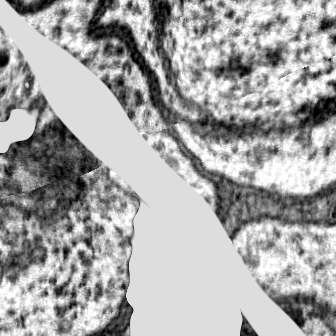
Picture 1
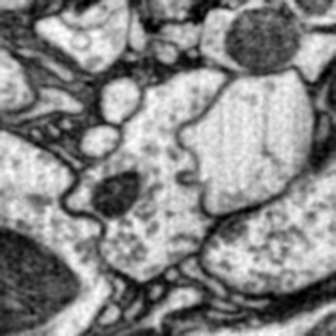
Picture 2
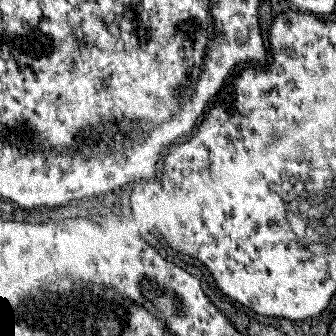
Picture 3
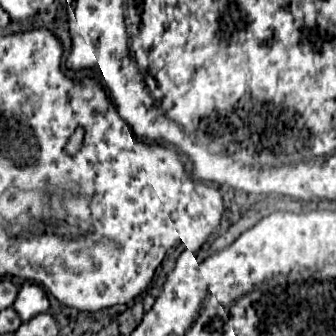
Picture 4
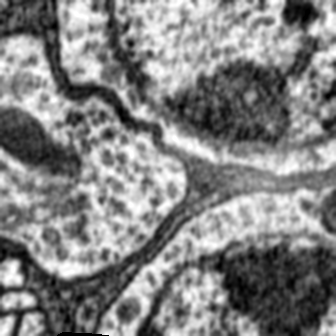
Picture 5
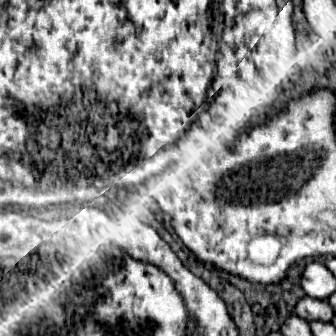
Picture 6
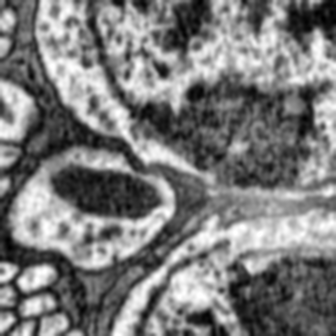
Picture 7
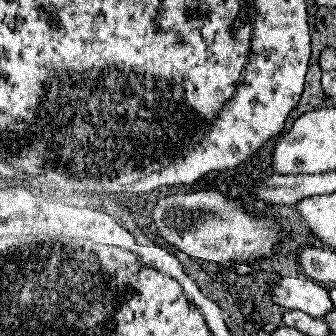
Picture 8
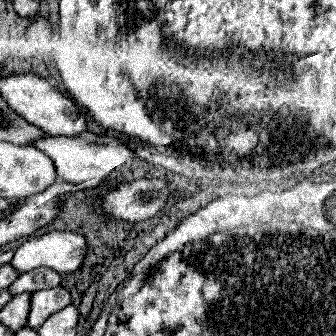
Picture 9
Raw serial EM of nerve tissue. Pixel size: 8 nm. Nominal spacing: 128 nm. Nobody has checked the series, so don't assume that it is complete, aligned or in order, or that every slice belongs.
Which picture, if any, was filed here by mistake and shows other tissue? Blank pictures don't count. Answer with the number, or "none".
2

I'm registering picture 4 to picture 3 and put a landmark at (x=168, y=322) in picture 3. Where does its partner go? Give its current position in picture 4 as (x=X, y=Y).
(x=214, y=312)

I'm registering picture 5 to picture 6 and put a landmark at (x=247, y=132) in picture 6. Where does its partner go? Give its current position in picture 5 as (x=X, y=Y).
(x=94, y=119)

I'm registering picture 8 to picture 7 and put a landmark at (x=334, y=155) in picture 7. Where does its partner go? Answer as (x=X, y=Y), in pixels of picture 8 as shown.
(x=9, y=139)

